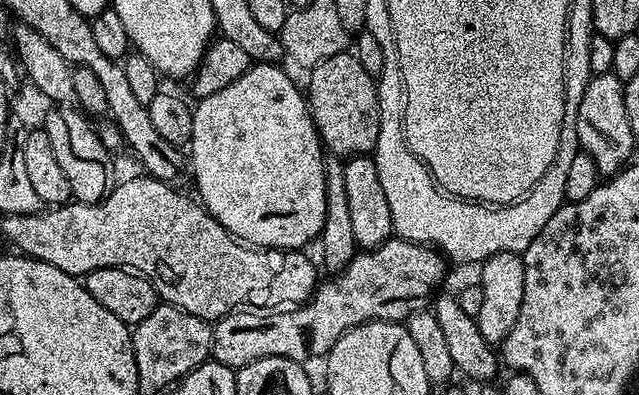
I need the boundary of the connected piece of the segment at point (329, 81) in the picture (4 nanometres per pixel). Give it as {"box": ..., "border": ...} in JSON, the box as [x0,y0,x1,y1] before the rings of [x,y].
{"box":[308,50,380,158],"border":[[[347,50],[324,59],[318,65],[309,69],[310,92],[308,88],[308,103],[310,117],[318,127],[318,139],[322,141],[323,149],[331,156],[349,158],[352,156],[365,156],[373,153],[376,138],[380,134],[380,106],[378,105],[378,85],[375,77],[360,66],[353,51]]]}

